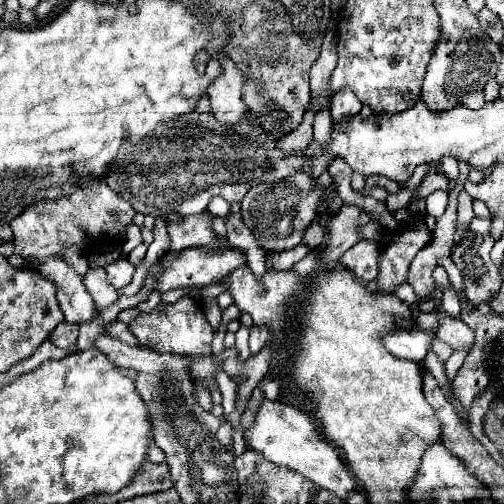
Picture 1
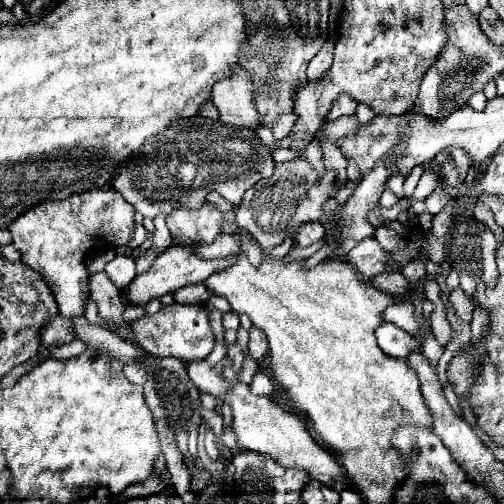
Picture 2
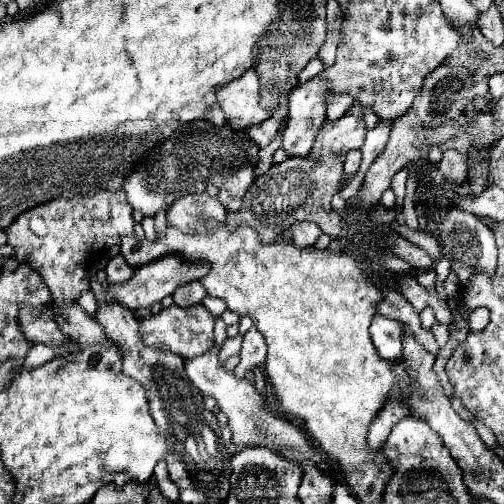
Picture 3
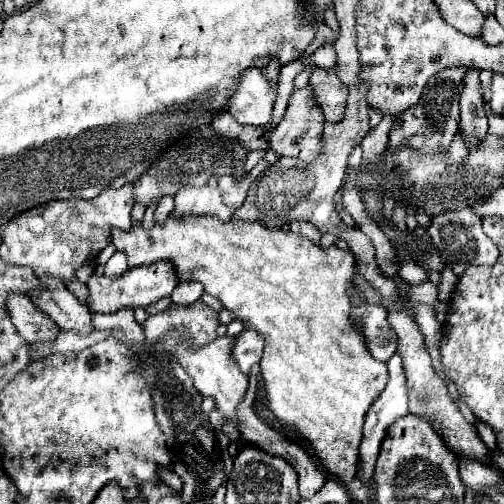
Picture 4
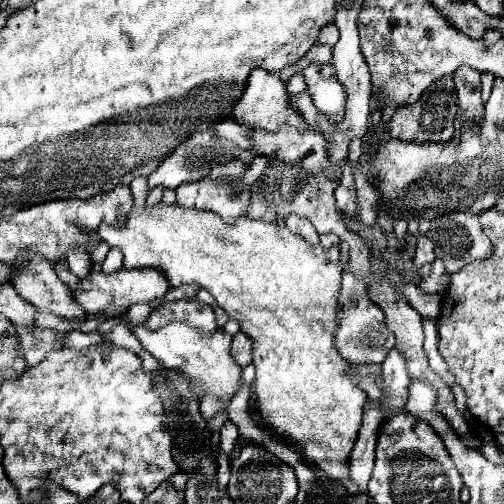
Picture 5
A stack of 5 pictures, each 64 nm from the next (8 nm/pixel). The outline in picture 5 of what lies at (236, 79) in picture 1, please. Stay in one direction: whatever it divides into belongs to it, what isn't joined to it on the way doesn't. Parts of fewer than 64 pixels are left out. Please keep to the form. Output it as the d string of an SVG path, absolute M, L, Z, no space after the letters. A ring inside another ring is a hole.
M252 70L252 76L248 76L248 88L244 92L244 98L240 98L236 102L234 116L236 116L236 122L240 122L240 124L256 126L256 128L262 128L262 130L268 130L268 132L278 132L278 128L284 126L284 124L298 128L300 132L308 130L308 124L306 124L304 116L292 108L292 104L288 100L286 86L280 80L280 76L272 74L272 72L264 72L264 70ZM270 86L274 88L272 96L266 94Z

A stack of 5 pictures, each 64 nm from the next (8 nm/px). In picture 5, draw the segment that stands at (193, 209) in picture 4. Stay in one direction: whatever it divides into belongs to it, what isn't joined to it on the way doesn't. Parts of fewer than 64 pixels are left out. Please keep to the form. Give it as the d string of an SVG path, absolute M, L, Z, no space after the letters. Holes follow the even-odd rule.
M256 156L250 164L246 164L244 168L244 174L240 178L230 178L230 176L224 176L220 180L212 180L210 176L204 176L202 180L198 182L186 182L186 184L180 184L176 188L176 202L180 206L186 206L186 208L200 208L200 210L212 210L216 214L222 216L224 222L228 224L234 224L240 216L246 214L248 206L252 204L252 186L254 182L260 178L260 174L266 170L268 166L268 158L266 156Z

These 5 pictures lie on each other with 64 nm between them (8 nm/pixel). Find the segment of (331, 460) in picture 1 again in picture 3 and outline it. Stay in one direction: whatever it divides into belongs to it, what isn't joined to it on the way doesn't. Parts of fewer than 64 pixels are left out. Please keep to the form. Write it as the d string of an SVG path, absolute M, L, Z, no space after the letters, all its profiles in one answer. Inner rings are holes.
M214 344L206 354L196 356L190 360L184 360L184 366L188 370L188 378L192 380L192 384L204 394L204 396L212 396L218 402L220 412L224 412L228 416L228 426L232 430L232 444L238 448L246 448L246 446L268 446L268 448L278 448L278 454L282 454L284 448L292 448L296 450L296 454L300 454L304 460L314 462L318 468L328 470L328 460L324 460L324 456L320 456L320 450L316 450L314 446L308 444L306 436L302 434L302 430L292 424L290 420L284 420L284 416L274 416L272 412L266 410L264 406L264 398L256 392L256 388L248 382L248 380L240 380L234 372L228 372L224 368L224 364L220 362L220 346Z

